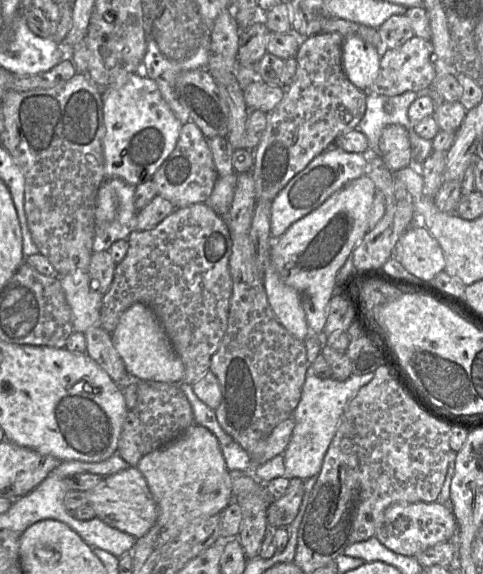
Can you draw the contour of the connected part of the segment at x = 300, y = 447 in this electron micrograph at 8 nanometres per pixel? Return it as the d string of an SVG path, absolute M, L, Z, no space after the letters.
M312 365L308 366L300 401L292 413L295 422L293 433L287 448L282 454L285 464L285 478L289 480L291 478L307 480L319 474L323 459L335 436L347 403L373 377L374 373L367 373L364 375L352 374L344 381L337 381L332 378L321 379L316 376Z

